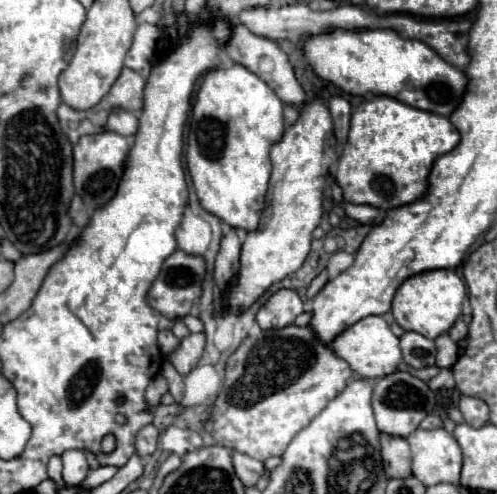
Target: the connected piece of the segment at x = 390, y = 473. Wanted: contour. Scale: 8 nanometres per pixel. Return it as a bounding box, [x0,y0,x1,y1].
[381,434,411,478]

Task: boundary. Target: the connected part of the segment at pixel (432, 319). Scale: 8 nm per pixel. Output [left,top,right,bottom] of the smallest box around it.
[393,270,467,338]

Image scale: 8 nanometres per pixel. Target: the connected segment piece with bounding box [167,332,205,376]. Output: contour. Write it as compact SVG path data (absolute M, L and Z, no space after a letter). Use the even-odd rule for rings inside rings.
M199 332L199 334L189 334L185 336L179 346L167 354L167 360L175 366L175 370L179 374L187 374L191 372L191 368L197 364L197 360L201 358L203 354L203 348L205 348L205 334Z

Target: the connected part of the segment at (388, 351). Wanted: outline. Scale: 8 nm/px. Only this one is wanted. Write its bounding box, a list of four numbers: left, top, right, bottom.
[333,316,401,378]

